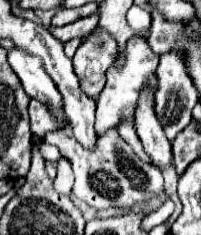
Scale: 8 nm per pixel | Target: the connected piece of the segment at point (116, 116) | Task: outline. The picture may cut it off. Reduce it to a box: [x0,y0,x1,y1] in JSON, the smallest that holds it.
[96,38,158,134]

